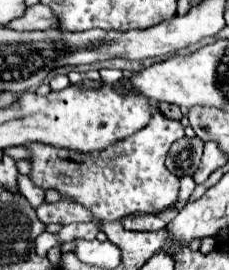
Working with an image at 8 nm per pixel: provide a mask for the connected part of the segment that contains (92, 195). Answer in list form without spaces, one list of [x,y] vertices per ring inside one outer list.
[[[155,103],[151,105],[151,109],[153,109],[151,123],[143,131],[137,131],[131,139],[123,143],[115,143],[115,147],[109,147],[107,151],[97,151],[93,155],[79,155],[79,153],[67,153],[63,149],[53,149],[53,147],[39,147],[39,143],[35,147],[27,147],[33,153],[33,163],[31,163],[33,173],[29,175],[31,181],[45,191],[55,189],[63,195],[69,195],[83,207],[91,209],[99,221],[119,221],[121,217],[131,213],[159,215],[167,209],[175,209],[177,195],[179,195],[179,179],[167,171],[165,157],[169,147],[183,137],[183,125],[179,121],[171,121],[159,115],[159,109]]]

